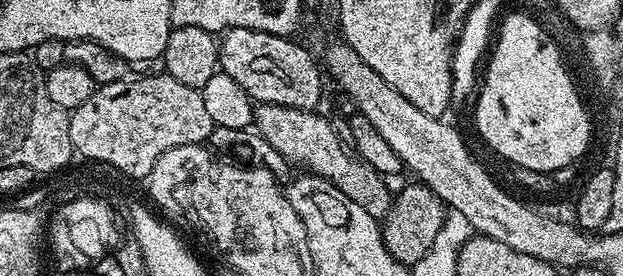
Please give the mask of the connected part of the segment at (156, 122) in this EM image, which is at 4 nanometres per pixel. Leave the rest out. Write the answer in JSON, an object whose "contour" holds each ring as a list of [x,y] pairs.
{"contour":[[[167,75],[160,77],[133,76],[127,81],[115,81],[109,85],[101,85],[95,93],[82,103],[82,107],[71,110],[68,121],[72,125],[70,139],[83,153],[92,157],[101,157],[107,167],[116,168],[128,177],[146,179],[158,163],[158,159],[166,151],[179,145],[198,145],[207,142],[207,137],[214,132],[212,117],[206,111],[203,95],[199,89],[191,89],[178,79]]]}

